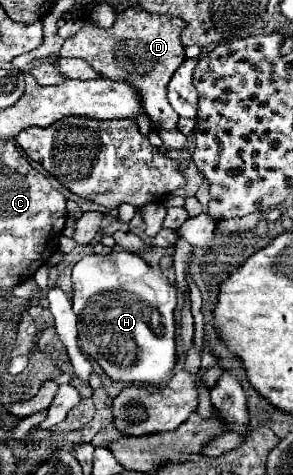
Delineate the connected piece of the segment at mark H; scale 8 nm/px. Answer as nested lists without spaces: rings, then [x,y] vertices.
[[[133,252],[91,254],[73,268],[73,312],[79,320],[79,346],[113,380],[161,384],[173,372],[175,304],[177,292],[167,276],[161,270],[153,272]]]

